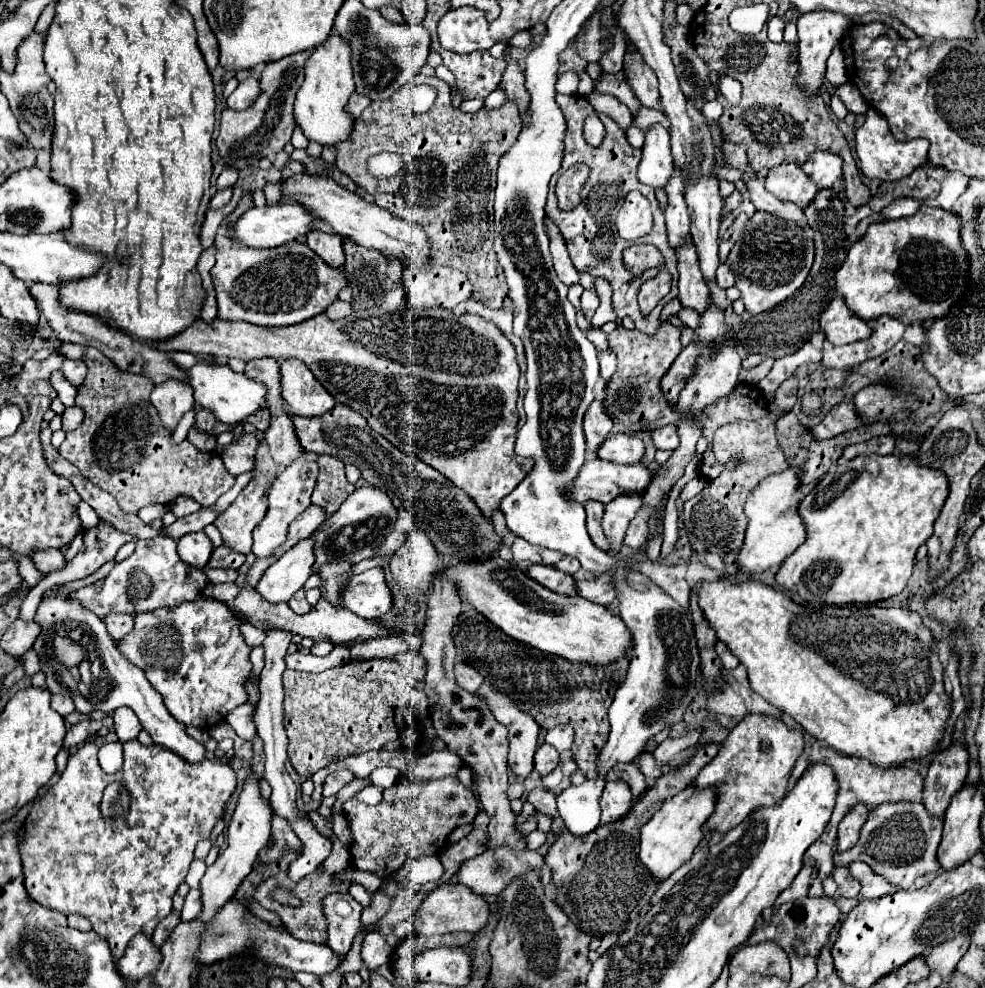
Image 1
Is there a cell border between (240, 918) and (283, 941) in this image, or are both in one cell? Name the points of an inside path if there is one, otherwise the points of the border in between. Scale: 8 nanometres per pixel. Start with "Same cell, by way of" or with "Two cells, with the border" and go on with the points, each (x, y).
Same cell, by way of (262, 935)

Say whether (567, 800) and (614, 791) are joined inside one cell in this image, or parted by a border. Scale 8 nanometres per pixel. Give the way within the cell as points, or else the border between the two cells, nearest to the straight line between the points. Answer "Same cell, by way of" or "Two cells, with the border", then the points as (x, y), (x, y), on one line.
Two cells, with the border (600, 825), (601, 807), (599, 804), (599, 798), (601, 792), (603, 791), (603, 788), (605, 787), (606, 781)

